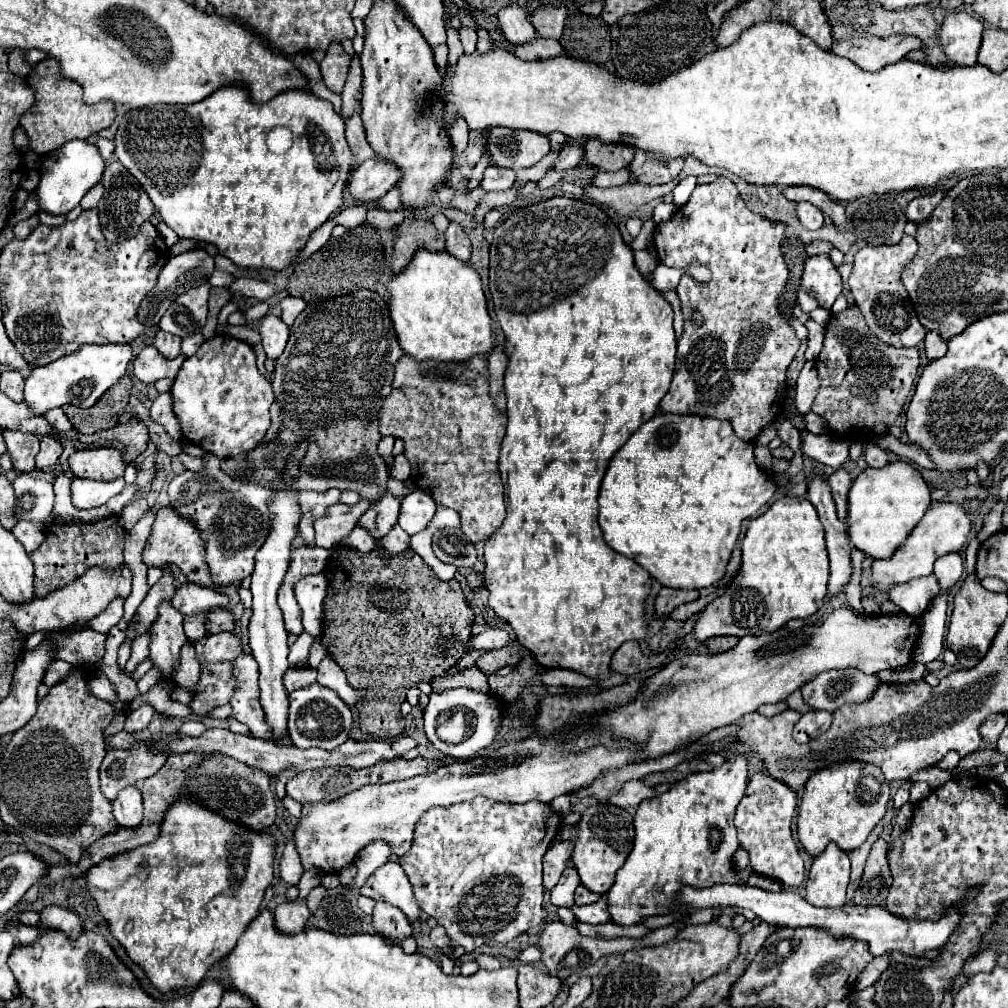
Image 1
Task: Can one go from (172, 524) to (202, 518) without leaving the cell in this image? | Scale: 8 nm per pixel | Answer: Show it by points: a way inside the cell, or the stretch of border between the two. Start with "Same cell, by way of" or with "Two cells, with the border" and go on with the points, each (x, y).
Two cells, with the border (167, 503), (180, 517), (190, 520), (198, 530), (205, 545), (205, 562), (211, 573), (214, 587)

